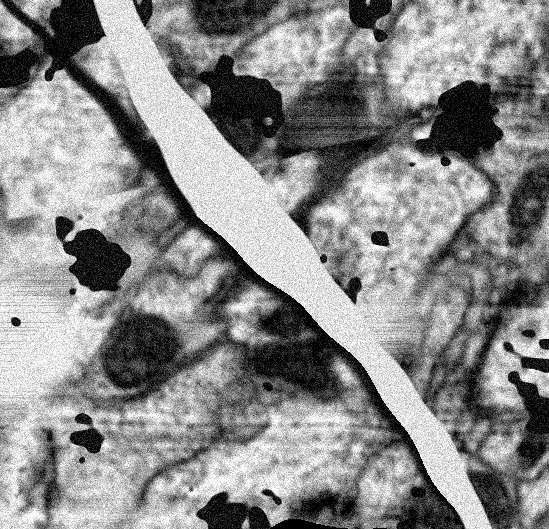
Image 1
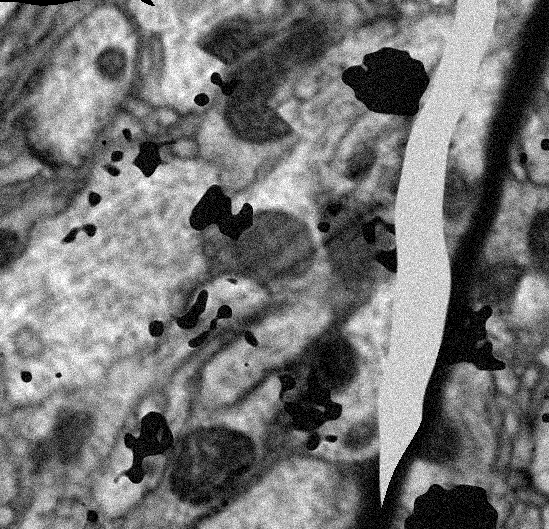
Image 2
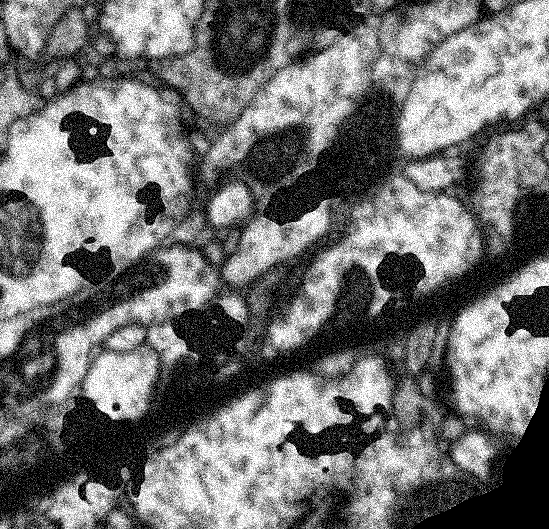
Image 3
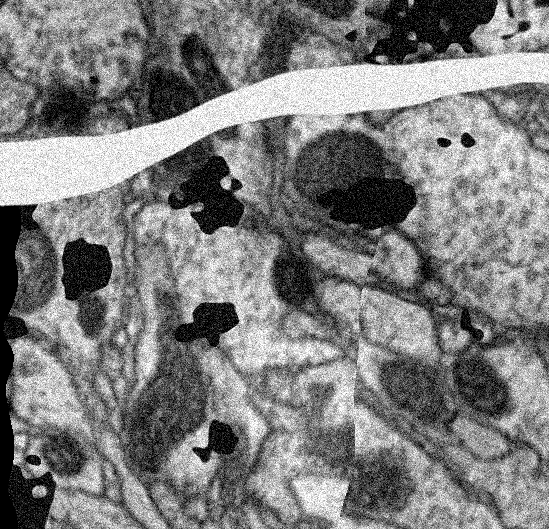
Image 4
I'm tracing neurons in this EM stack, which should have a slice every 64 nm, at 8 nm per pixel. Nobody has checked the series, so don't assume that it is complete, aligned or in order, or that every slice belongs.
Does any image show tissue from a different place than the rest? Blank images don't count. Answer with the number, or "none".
none

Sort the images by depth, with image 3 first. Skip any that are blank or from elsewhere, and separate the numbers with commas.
3, 1, 2, 4

